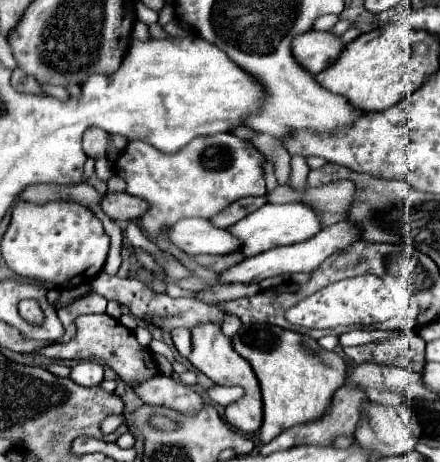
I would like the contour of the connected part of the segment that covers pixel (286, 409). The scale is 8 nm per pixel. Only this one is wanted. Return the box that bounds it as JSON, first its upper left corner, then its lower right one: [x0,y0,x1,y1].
[232,325,346,443]

